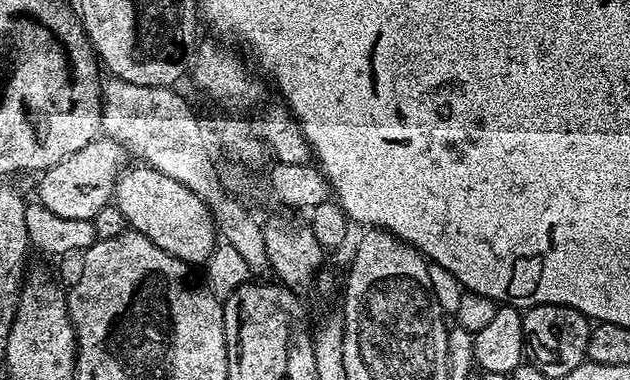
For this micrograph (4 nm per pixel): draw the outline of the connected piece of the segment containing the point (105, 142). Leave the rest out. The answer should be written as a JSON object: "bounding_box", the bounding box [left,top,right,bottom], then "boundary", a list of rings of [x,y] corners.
{"bounding_box":[38,135,125,221],"boundary":[[[106,135],[89,142],[81,151],[73,151],[69,159],[61,159],[53,167],[42,170],[39,181],[38,204],[49,207],[49,211],[65,219],[85,219],[94,221],[101,207],[112,204],[115,185],[119,174],[125,168],[125,150],[121,143]]]}

